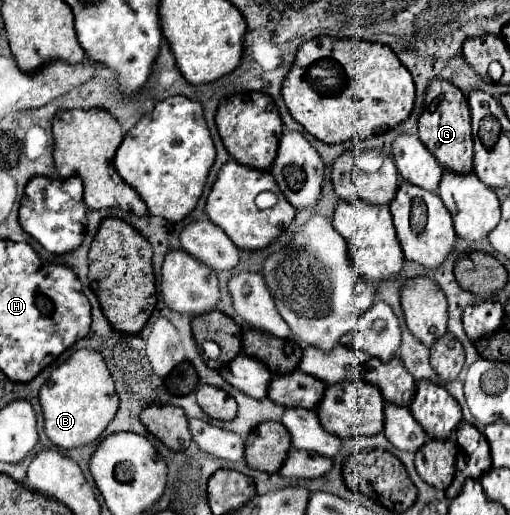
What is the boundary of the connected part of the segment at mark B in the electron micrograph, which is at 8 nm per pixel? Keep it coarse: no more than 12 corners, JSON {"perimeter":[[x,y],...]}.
{"perimeter":[[77,350],[41,386],[47,438],[95,442],[117,414],[103,356]]}

